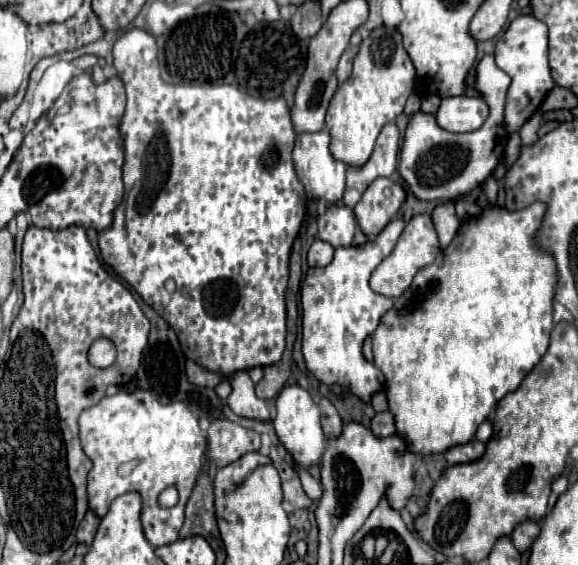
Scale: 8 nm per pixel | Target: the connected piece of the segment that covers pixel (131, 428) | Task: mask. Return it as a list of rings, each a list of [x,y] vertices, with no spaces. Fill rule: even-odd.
[[[146,390],[134,392],[118,392],[116,396],[104,396],[96,406],[84,410],[80,414],[80,442],[88,458],[92,460],[92,470],[88,474],[88,498],[90,508],[104,516],[110,508],[112,500],[126,494],[126,492],[140,492],[142,494],[142,526],[148,542],[156,546],[172,544],[178,540],[178,532],[184,524],[184,506],[196,486],[196,480],[202,472],[202,458],[208,450],[208,440],[200,434],[198,418],[186,408],[186,404],[174,400],[174,404],[158,404],[154,396]],[[166,486],[176,486],[180,492],[180,500],[174,508],[162,508],[158,504],[158,496]]]

